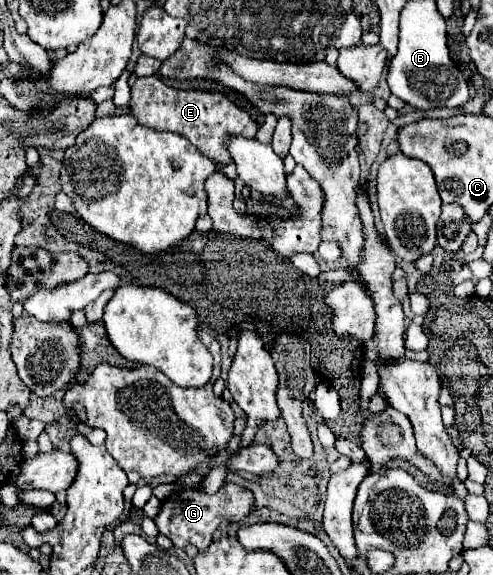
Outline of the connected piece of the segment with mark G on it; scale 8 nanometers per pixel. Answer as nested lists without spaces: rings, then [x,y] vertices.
[[[233,482],[223,484],[215,496],[209,496],[207,492],[203,492],[203,488],[181,488],[181,490],[173,490],[171,496],[161,502],[161,510],[153,518],[153,522],[157,524],[159,534],[173,540],[175,548],[185,548],[193,544],[199,550],[207,550],[213,532],[223,520],[239,522],[247,518],[253,512],[253,508],[255,508],[255,494]]]

